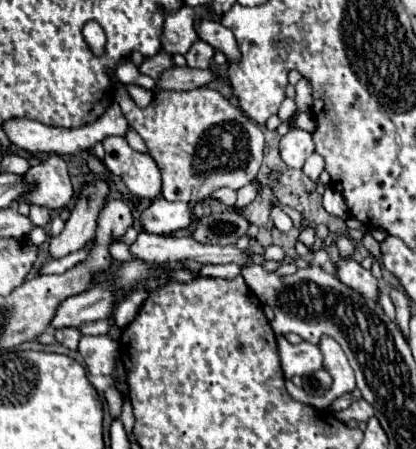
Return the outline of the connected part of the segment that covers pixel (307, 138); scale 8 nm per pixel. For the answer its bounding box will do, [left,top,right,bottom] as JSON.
[280,129,314,169]

